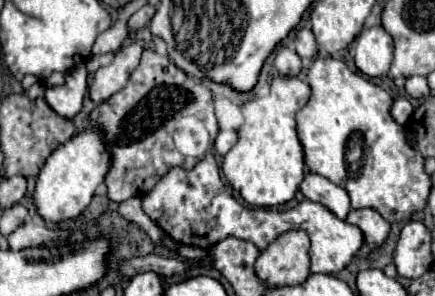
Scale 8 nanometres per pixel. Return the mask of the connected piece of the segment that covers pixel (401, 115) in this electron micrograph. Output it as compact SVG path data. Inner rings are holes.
M398 98L398 100L394 100L394 104L392 104L392 110L390 110L392 118L394 118L394 120L396 120L400 126L406 126L406 124L408 124L408 120L410 120L412 112L414 112L412 104L410 104L408 100L404 100L404 98Z

